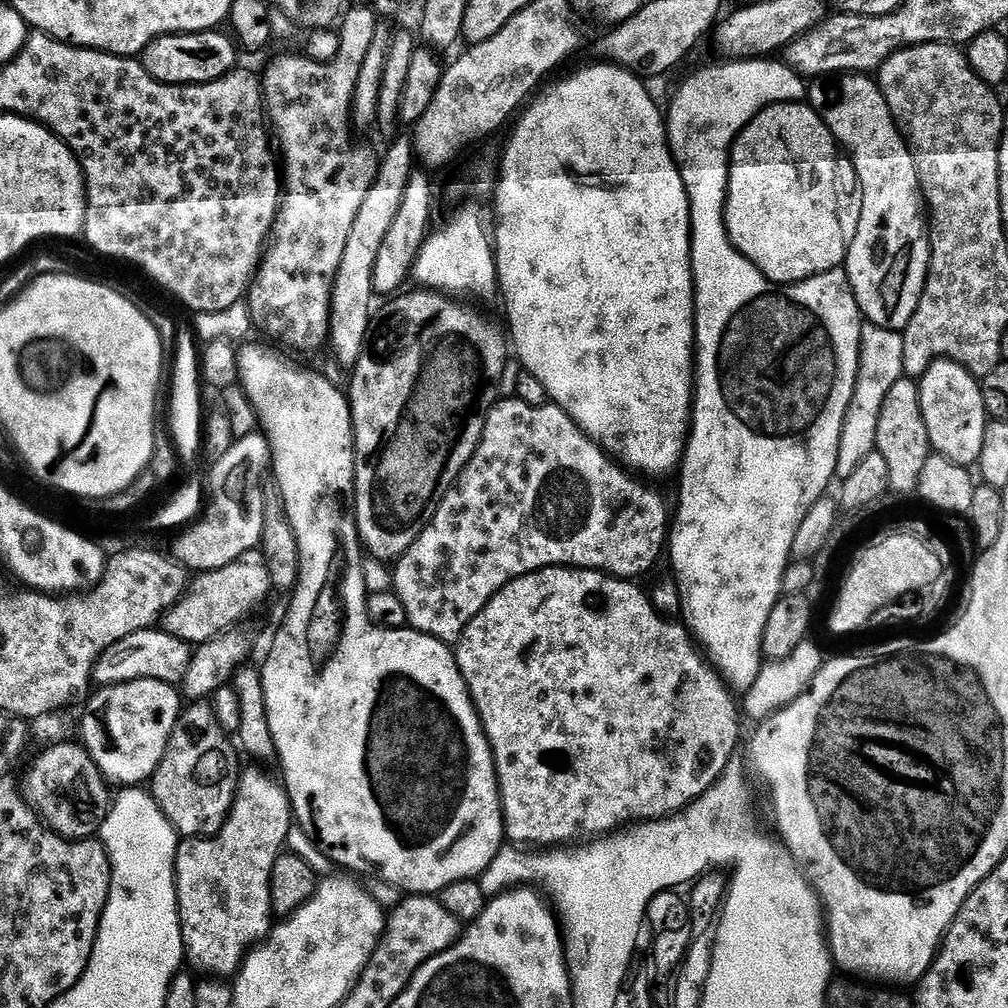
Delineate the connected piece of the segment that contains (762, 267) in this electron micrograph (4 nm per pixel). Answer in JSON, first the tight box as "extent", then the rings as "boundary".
{"extent":[724,102,859,286],"boundary":[[[807,102],[791,104],[770,104],[763,112],[758,113],[750,123],[741,130],[733,144],[728,162],[728,197],[724,203],[724,229],[728,232],[728,240],[760,271],[767,280],[781,286],[797,284],[800,280],[808,280],[820,272],[828,272],[841,267],[847,259],[848,248],[857,232],[859,207],[857,202],[858,185],[856,171],[851,160],[842,155],[832,131],[824,125],[824,120]]]}

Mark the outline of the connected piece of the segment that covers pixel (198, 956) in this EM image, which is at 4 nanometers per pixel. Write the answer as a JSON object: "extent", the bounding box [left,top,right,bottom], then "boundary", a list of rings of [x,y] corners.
{"extent":[175,768,294,978],"boundary":[[[248,768],[239,773],[232,809],[219,832],[211,838],[184,838],[179,841],[175,880],[180,929],[187,963],[192,963],[191,967],[197,973],[204,972],[200,974],[212,978],[235,977],[250,949],[267,940],[268,933],[274,927],[271,868],[282,853],[291,828],[294,828],[292,804],[283,783],[279,779],[271,780],[256,768]]]}

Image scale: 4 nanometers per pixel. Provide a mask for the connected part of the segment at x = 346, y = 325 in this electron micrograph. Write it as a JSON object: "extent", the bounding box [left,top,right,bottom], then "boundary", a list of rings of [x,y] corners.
{"extent":[329,135,416,370],"boundary":[[[411,135],[398,137],[379,159],[379,170],[370,193],[362,202],[362,207],[351,227],[350,238],[346,242],[343,261],[332,286],[331,322],[329,341],[333,344],[336,358],[340,365],[352,370],[363,354],[365,336],[369,333],[372,321],[372,298],[374,291],[372,276],[380,245],[394,221],[400,208],[400,202],[406,190],[406,184],[414,171],[416,162],[414,140]]]}

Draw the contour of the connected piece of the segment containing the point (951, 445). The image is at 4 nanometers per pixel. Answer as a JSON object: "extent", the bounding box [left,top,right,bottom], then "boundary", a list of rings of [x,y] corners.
{"extent":[919,360,990,466],"boundary":[[[935,360],[919,377],[922,418],[926,422],[928,443],[950,462],[972,466],[979,461],[990,417],[980,389],[981,381],[952,360]]]}

